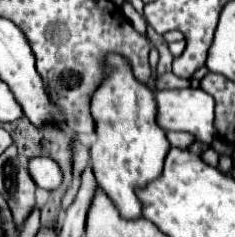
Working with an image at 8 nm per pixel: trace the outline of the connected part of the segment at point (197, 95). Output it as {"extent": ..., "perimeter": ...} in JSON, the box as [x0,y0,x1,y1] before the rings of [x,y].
{"extent":[157,89,215,145],"perimeter":[[[203,89],[157,91],[157,107],[157,123],[165,131],[187,131],[207,145],[215,141],[215,103]]]}

